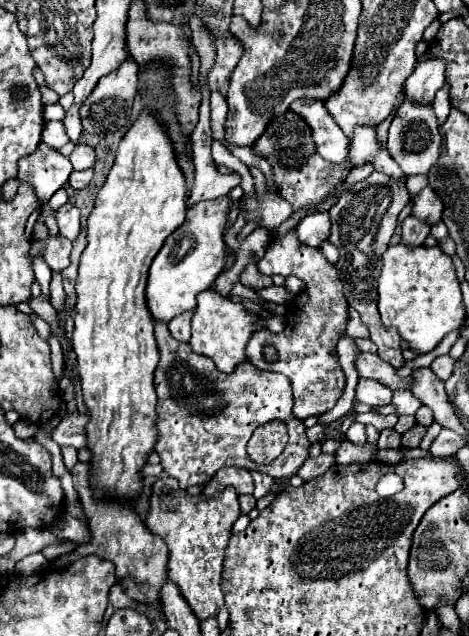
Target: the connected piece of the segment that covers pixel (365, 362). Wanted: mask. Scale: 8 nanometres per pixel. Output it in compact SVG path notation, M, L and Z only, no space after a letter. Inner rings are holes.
M360 352L358 360L356 360L356 368L358 368L360 376L380 380L380 384L388 384L388 388L394 388L394 390L410 390L412 382L414 382L414 378L410 378L410 376L400 378L396 374L396 368L392 368L388 362L384 362L378 354Z

